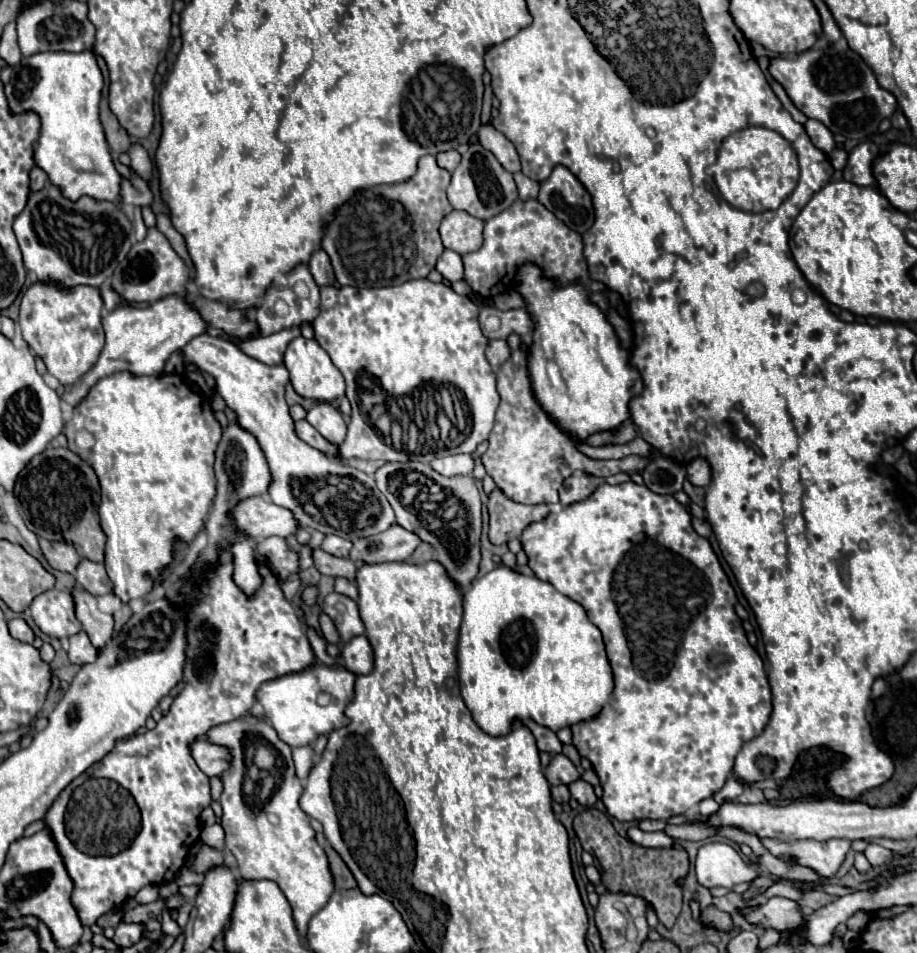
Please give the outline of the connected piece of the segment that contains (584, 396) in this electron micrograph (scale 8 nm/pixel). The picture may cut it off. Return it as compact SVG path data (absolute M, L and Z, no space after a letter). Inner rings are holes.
M523 266L519 270L517 282L517 290L527 300L527 310L535 322L533 346L529 350L529 376L541 408L545 408L545 412L577 440L585 440L601 430L615 430L625 418L629 418L629 400L641 394L643 382L639 372L629 366L629 354L621 350L605 312L587 300L585 286L569 284L565 288L555 288L551 280L541 276L537 266Z

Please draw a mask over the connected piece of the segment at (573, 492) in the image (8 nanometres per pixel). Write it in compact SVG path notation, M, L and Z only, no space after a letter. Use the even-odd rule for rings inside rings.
M577 472L573 476L569 476L565 480L565 484L561 486L559 490L559 498L561 498L561 504L563 506L569 506L573 502L579 502L583 498L589 496L589 490L597 488L599 486L599 478L593 478L589 474L583 474L583 472Z

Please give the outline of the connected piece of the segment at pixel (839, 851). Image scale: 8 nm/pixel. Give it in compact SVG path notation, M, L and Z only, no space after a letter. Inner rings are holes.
M763 838L761 844L783 860L795 860L797 864L811 866L825 878L833 878L839 866L845 860L845 854L851 848L849 840L797 840L797 842L779 842L771 838Z

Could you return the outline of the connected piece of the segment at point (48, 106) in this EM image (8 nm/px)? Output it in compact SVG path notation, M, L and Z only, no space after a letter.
M87 50L79 52L79 54L73 54L73 52L41 52L41 54L29 56L29 58L21 58L21 62L17 66L13 66L13 74L11 74L9 84L5 84L5 96L7 96L7 102L9 102L9 110L13 114L35 112L41 118L41 134L39 134L39 140L37 140L37 146L35 146L35 166L39 166L41 170L47 172L51 184L57 184L57 188L61 188L61 194L67 200L79 200L81 196L93 196L95 200L113 200L115 204L121 204L121 200L117 200L117 192L121 192L121 174L115 170L115 164L111 160L111 152L107 150L107 140L105 140L105 134L103 134L103 128L101 128L101 122L99 122L101 90L103 90L101 70L97 66L93 52L87 52Z

